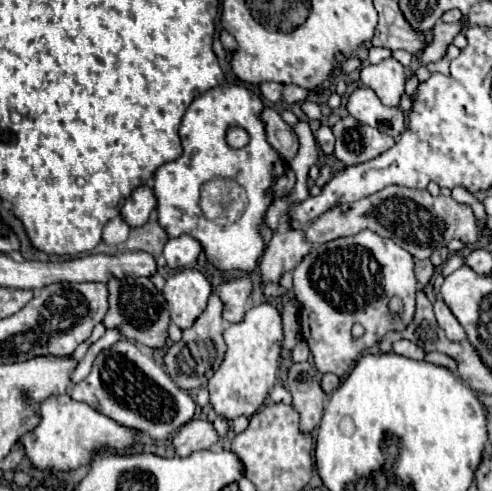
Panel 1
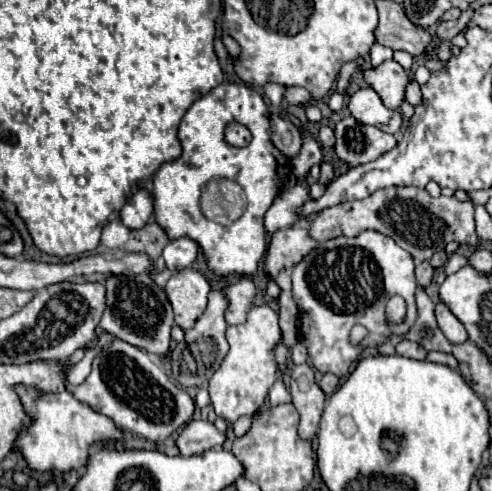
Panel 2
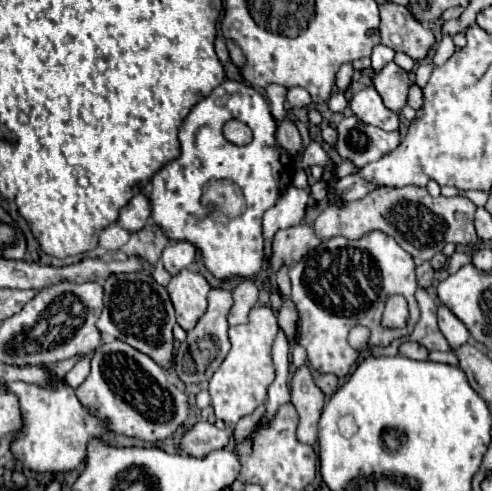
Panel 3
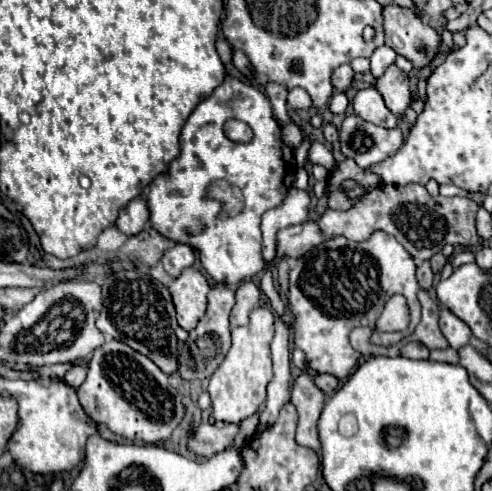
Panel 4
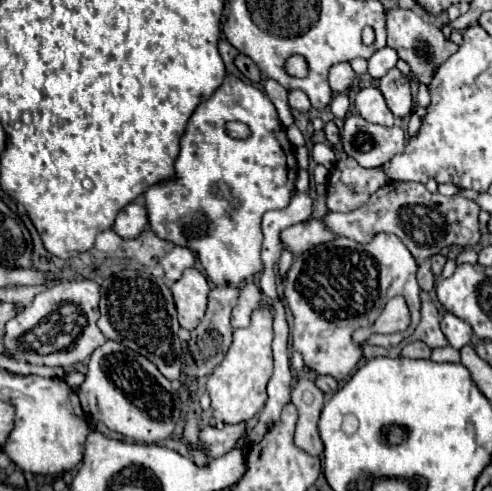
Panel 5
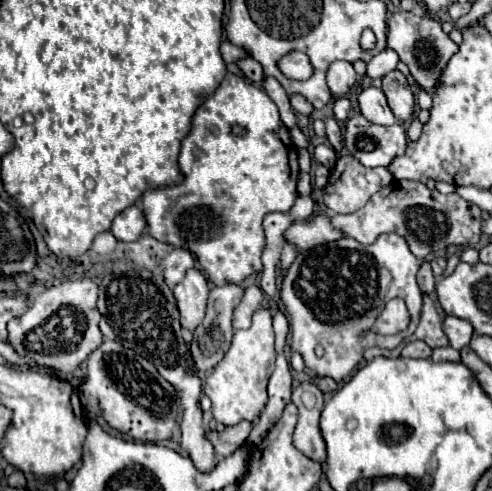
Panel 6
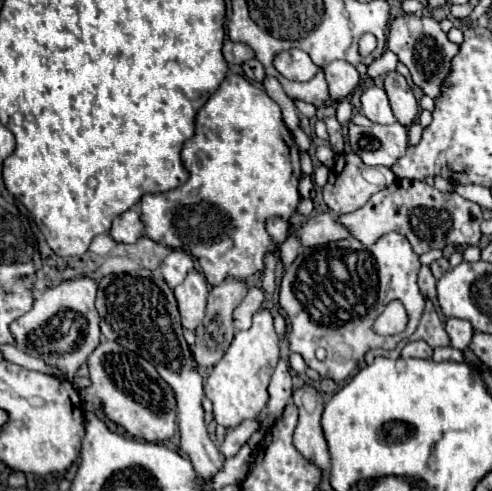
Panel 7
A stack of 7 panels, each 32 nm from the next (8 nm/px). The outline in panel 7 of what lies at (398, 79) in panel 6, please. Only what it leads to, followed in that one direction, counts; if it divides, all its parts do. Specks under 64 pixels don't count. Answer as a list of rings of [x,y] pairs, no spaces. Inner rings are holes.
[[[388,72],[384,78],[384,90],[388,94],[396,120],[404,126],[410,126],[418,116],[418,102],[414,98],[406,78],[398,72]]]

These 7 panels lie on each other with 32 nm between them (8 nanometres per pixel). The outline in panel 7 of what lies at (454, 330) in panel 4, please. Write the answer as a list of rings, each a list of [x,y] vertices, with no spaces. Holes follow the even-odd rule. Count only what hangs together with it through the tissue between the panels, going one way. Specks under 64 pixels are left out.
[[[448,318],[446,332],[450,336],[452,348],[458,348],[458,350],[464,350],[470,344],[472,334],[474,334],[472,324],[468,324],[468,320],[460,320],[460,318]]]

